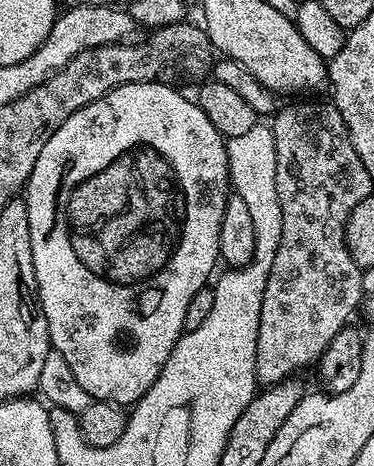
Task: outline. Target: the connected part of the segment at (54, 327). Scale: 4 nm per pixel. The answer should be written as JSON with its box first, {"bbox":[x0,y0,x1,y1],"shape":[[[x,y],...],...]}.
{"bbox":[24,85,228,405],"shape":[[[127,85],[113,87],[109,95],[92,101],[82,107],[40,149],[40,157],[36,157],[36,165],[24,186],[24,198],[28,209],[28,229],[32,241],[32,261],[38,282],[38,302],[42,315],[46,318],[48,333],[53,350],[58,351],[64,361],[68,361],[68,369],[72,369],[72,377],[79,382],[80,389],[91,400],[105,401],[115,405],[134,405],[138,399],[152,387],[160,369],[172,353],[174,343],[184,331],[184,313],[188,309],[188,301],[196,297],[201,287],[207,286],[215,274],[214,266],[220,263],[218,246],[220,245],[220,225],[222,211],[226,207],[226,199],[222,195],[222,187],[228,179],[226,169],[226,144],[212,125],[204,117],[193,98],[182,99],[174,95],[170,87],[162,85]]]}

